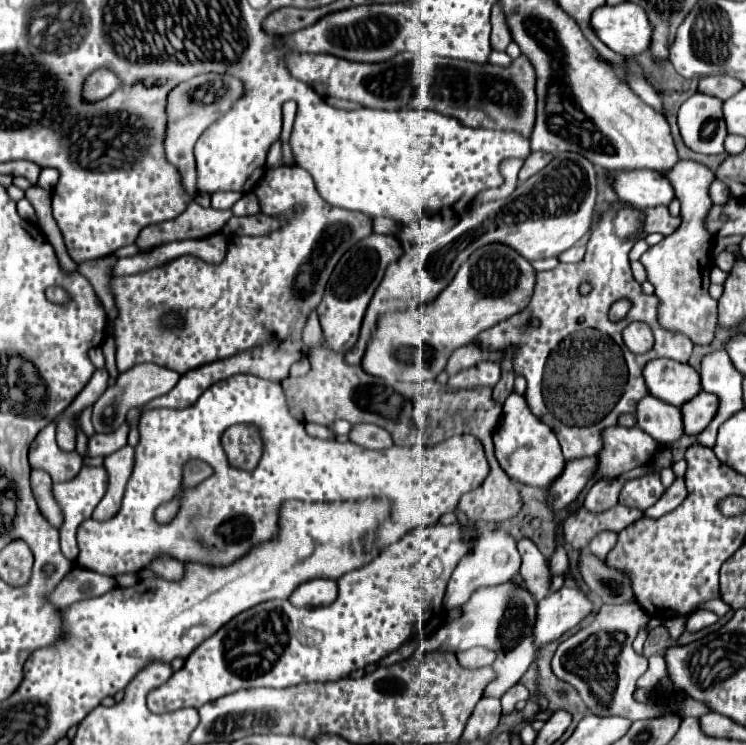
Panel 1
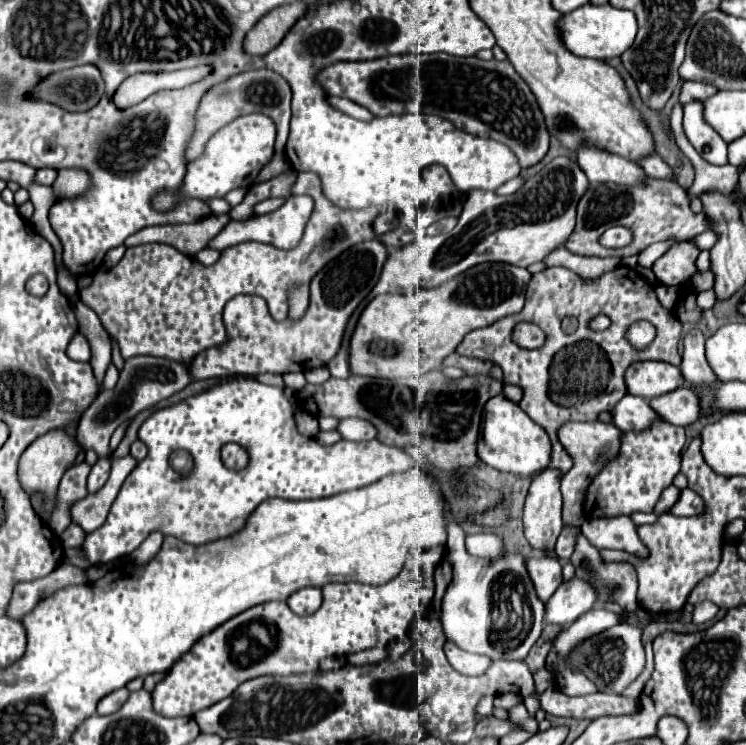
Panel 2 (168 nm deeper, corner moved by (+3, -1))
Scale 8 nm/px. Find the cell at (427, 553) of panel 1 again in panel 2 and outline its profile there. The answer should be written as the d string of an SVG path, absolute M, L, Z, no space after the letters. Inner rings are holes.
M442 546L412 552L402 572L382 586L326 584L322 586L322 608L310 616L296 616L286 602L268 602L226 620L208 636L202 636L156 684L152 692L156 712L162 716L192 716L230 696L244 680L264 674L312 672L326 656L348 656L382 642L388 644L400 632L406 632L412 620L432 602L434 570L442 556Z

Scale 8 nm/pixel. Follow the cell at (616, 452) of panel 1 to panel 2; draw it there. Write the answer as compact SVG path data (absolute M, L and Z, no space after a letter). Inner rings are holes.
M598 420L596 422L568 422L568 424L560 426L558 438L560 438L562 446L572 456L572 462L574 462L570 472L560 482L562 500L564 500L562 520L568 526L580 526L586 520L584 512L582 512L584 492L586 492L588 484L592 482L592 478L602 468L602 464L606 464L606 460L614 458L614 454L618 452L618 448L620 448L620 430L616 430L614 424L604 424L604 422L598 422Z

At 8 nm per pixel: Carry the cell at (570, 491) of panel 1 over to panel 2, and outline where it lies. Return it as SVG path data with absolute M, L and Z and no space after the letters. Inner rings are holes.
M540 472L528 492L524 506L524 534L534 550L554 552L558 534L562 532L562 496L560 496L560 472Z

